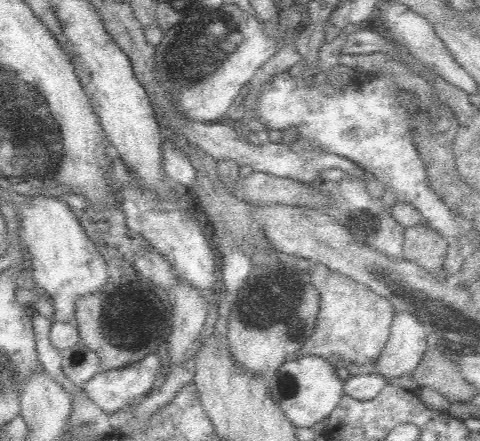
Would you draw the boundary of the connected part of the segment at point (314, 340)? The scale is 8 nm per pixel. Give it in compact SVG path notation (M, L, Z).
M320 264L310 270L310 282L320 292L320 314L316 330L296 356L322 356L326 360L340 358L344 362L352 362L358 370L368 368L368 364L378 360L390 340L390 322L396 312L392 304L374 294L370 288L356 284L354 280L348 280L348 276L340 276Z

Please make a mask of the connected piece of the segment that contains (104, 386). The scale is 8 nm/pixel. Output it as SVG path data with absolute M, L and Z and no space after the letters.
M148 354L140 362L124 366L124 368L112 368L112 370L102 370L98 372L92 380L84 384L84 398L90 398L96 406L104 410L104 414L114 414L120 410L126 410L128 404L138 400L140 396L148 396L154 388L154 380L160 374L160 358L158 354Z

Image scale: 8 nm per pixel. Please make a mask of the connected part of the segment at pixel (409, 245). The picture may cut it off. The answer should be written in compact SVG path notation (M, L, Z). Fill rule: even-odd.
M416 224L406 230L404 250L400 258L410 260L420 268L440 276L440 270L444 270L444 260L448 250L450 250L450 244L440 232L432 230L430 226Z

